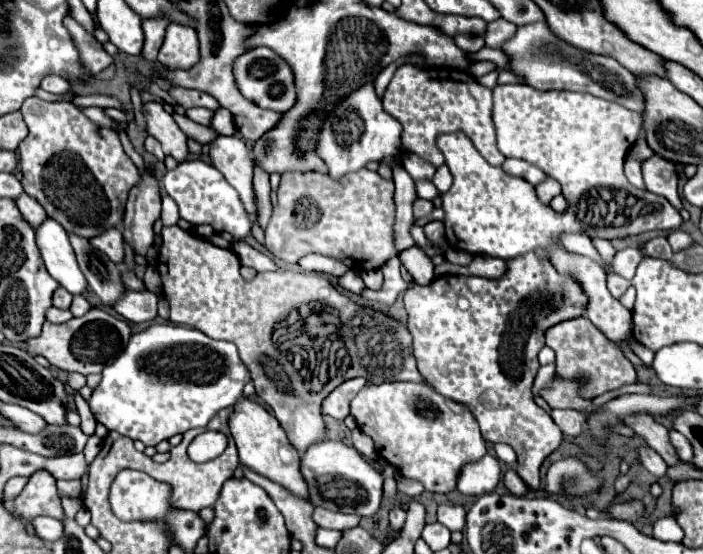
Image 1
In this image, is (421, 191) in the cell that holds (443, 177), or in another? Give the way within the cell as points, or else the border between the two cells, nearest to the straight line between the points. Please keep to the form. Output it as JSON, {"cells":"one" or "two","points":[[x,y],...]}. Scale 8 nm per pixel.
{"cells":"two","points":[[431,180],[431,182],[439,191],[439,195]]}

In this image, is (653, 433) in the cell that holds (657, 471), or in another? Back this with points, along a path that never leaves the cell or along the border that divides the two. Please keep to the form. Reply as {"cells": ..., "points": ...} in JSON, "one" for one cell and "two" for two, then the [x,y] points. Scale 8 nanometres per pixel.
{"cells":"two","points":[[647,446],[651,447],[652,449],[655,449],[658,452],[658,455],[661,455],[662,459],[664,459],[664,461],[669,466]]}

